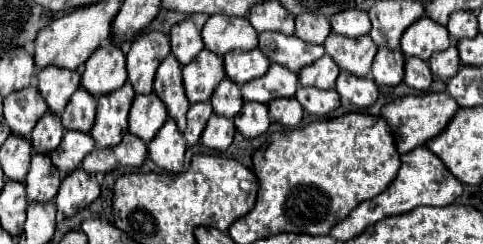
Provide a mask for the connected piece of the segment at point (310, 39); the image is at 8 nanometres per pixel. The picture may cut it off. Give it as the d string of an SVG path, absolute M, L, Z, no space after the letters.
M295 16L295 36L299 36L307 44L323 44L325 38L331 34L329 18L323 16Z

